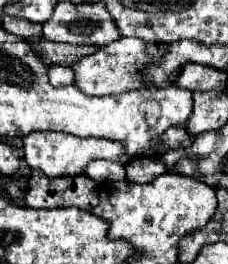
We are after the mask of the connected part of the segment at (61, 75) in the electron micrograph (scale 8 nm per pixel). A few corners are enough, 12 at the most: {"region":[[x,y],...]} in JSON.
{"region":[[48,66],[54,86],[74,84],[74,72],[68,66]]}

